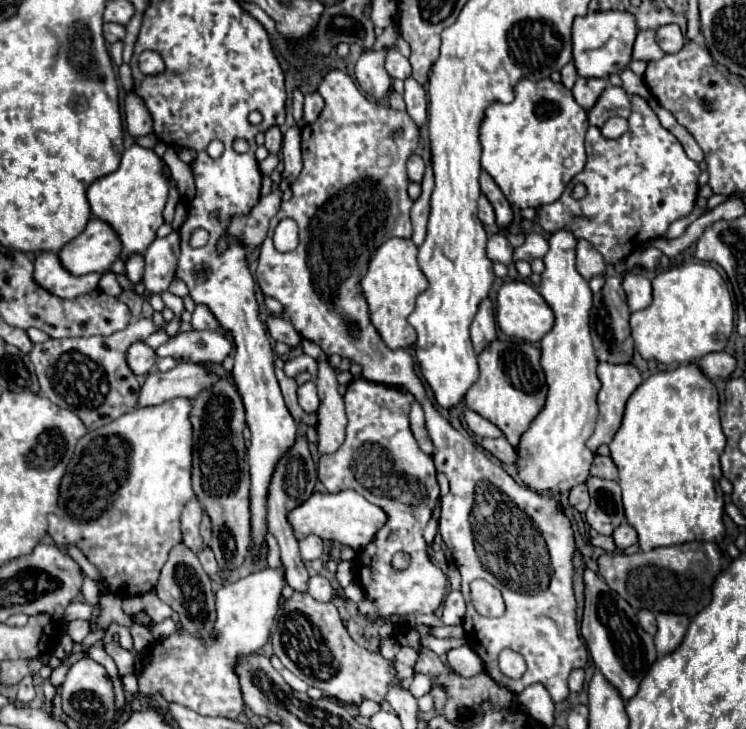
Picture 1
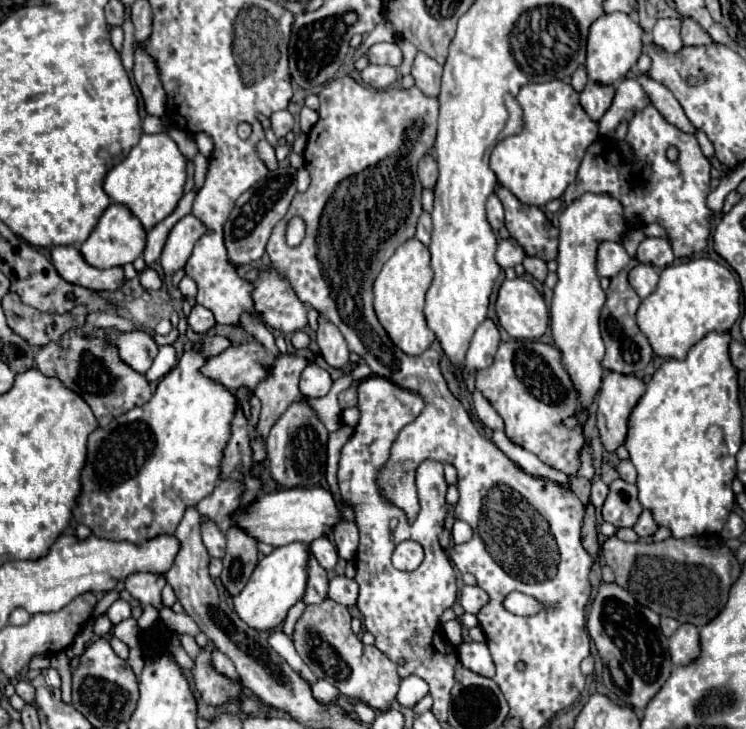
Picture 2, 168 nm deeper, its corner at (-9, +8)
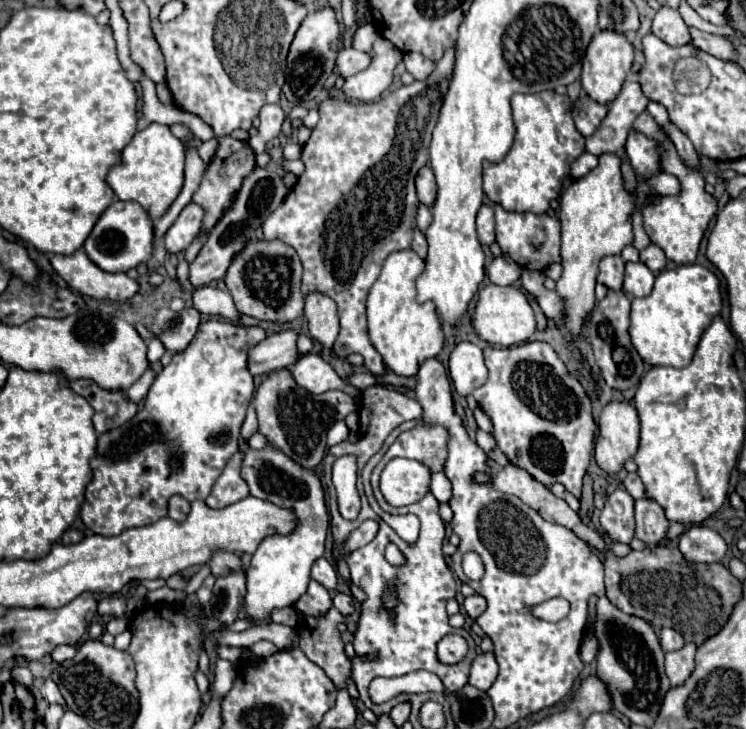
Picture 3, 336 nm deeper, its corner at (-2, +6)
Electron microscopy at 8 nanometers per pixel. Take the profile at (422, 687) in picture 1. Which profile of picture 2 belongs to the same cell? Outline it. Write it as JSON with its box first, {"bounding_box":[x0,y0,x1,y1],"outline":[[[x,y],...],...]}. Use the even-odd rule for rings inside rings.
{"bounding_box":[397,676,427,708],"outline":[[[407,676],[405,680],[401,680],[399,692],[397,692],[397,702],[401,706],[413,708],[425,694],[427,694],[427,682],[419,680],[417,676]]]}

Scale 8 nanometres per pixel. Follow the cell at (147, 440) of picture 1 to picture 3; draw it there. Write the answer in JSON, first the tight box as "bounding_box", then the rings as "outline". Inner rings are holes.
{"bounding_box":[80,322,266,536],"outline":[[[202,322],[186,350],[172,356],[170,364],[154,378],[144,408],[124,426],[98,436],[96,456],[90,460],[92,480],[86,486],[86,500],[80,518],[96,534],[118,536],[128,528],[140,528],[158,522],[168,514],[168,498],[180,494],[188,502],[204,500],[230,456],[238,450],[240,426],[252,400],[254,382],[246,368],[246,348],[266,338],[258,326],[238,326],[232,322]]]}

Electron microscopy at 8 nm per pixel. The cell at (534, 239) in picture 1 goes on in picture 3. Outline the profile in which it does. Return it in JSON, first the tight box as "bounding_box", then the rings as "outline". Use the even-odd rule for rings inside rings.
{"bounding_box":[494,204,560,270],"outline":[[[494,204],[496,212],[496,242],[502,252],[508,254],[514,262],[528,270],[544,270],[552,262],[560,262],[560,222],[548,214],[520,214],[508,212],[500,204]],[[528,216],[528,222],[526,222]]]}

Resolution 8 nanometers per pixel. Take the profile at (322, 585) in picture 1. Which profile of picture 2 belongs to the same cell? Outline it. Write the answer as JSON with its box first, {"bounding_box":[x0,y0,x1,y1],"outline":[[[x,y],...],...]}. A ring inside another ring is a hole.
{"bounding_box":[329,576,359,606],"outline":[[[335,576],[329,582],[329,598],[343,604],[343,606],[355,606],[359,594],[359,586],[355,580],[349,580],[345,576]]]}

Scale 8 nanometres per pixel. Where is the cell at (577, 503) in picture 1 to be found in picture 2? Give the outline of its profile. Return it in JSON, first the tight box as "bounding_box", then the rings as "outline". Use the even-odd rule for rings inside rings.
{"bounding_box":[591,480,609,510],"outline":[[[599,480],[599,482],[593,482],[593,488],[591,488],[591,502],[595,504],[597,510],[603,506],[607,494],[609,494],[609,488],[607,488],[605,482],[601,482],[601,480]]]}

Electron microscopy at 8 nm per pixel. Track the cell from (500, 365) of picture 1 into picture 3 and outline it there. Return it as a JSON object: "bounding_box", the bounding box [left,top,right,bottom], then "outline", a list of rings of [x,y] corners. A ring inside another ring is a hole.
{"bounding_box":[472,342,596,498],"outline":[[[526,342],[508,348],[484,348],[486,366],[490,370],[488,380],[472,392],[478,406],[490,416],[494,424],[494,438],[500,450],[508,456],[512,464],[524,468],[534,480],[550,486],[552,482],[562,482],[576,498],[580,498],[582,480],[590,462],[590,452],[594,450],[596,424],[590,410],[590,398],[582,384],[566,370],[564,362],[556,356],[546,342]]]}

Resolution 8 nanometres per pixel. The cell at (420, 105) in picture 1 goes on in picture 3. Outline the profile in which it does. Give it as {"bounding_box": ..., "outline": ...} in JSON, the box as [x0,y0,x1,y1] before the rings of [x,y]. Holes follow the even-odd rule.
{"bounding_box":[404,52,434,80],"outline":[[[418,52],[404,54],[404,64],[406,64],[406,70],[414,76],[414,80],[424,80],[434,70],[434,62],[428,60],[428,58],[424,58]]]}

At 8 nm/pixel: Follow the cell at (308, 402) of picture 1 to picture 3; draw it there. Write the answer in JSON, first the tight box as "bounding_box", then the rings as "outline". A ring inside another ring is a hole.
{"bounding_box":[290,354,361,397],"outline":[[[304,354],[290,368],[298,386],[312,394],[322,394],[328,390],[342,390],[352,397],[360,396],[361,390],[347,384],[332,370],[328,362],[324,362],[318,354]]]}

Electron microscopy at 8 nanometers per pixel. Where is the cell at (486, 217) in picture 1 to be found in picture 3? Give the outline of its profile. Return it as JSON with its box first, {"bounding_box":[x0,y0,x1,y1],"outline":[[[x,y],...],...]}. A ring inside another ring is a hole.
{"bounding_box":[476,204,494,246],"outline":[[[484,204],[478,210],[476,230],[478,230],[478,238],[484,246],[490,246],[494,242],[494,210],[492,210],[492,206]]]}

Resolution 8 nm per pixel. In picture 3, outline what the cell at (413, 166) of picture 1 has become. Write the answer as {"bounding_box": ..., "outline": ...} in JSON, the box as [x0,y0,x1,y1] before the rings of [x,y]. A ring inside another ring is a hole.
{"bounding_box":[416,164,436,206],"outline":[[[428,164],[422,166],[416,176],[416,190],[418,190],[420,202],[424,202],[426,206],[432,206],[432,202],[436,198],[436,180],[434,180],[432,168]]]}

